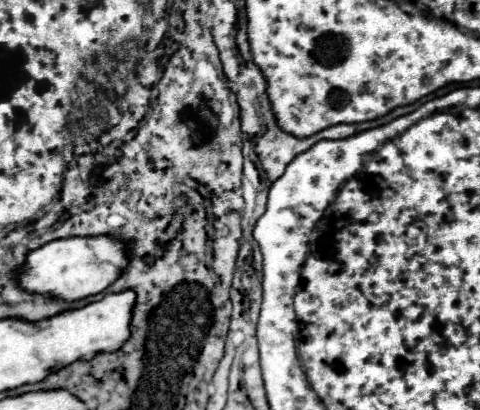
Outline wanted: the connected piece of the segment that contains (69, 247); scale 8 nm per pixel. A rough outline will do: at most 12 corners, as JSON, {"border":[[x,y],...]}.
{"border":[[68,237],[28,251],[18,287],[80,301],[126,267],[112,237]]}

